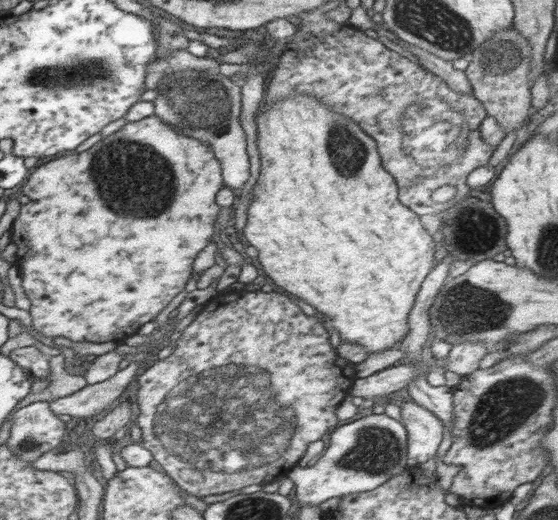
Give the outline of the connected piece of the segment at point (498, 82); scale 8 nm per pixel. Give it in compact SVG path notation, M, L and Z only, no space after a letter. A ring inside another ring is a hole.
M514 26L493 35L469 57L470 63L465 71L471 85L472 94L483 104L488 116L497 117L499 123L507 128L508 134L519 128L521 122L530 118L531 106L531 45Z

